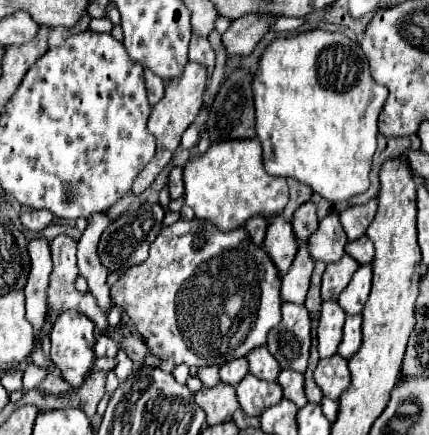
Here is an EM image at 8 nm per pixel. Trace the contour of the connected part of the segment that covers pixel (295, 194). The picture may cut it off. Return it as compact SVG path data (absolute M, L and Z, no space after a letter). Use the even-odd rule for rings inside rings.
M288 179L288 187L290 187L290 199L288 199L288 205L286 209L282 211L282 217L284 219L292 219L292 213L302 205L306 203L310 197L312 197L312 189L304 183L298 183L296 179Z

